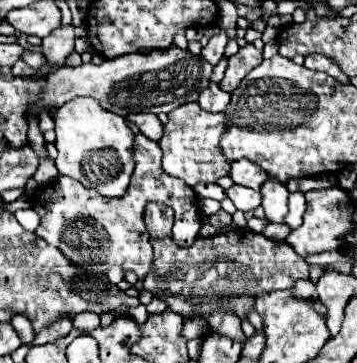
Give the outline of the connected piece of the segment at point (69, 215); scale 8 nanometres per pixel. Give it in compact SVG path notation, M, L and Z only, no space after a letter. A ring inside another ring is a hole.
M141 133L135 137L135 163L129 191L121 199L101 199L101 195L93 195L93 191L65 175L59 175L45 187L37 187L31 197L31 207L41 217L35 235L49 245L55 245L73 265L91 269L93 275L105 275L109 267L119 265L123 271L133 271L139 279L145 279L153 265L153 249L143 223L143 209L147 201L161 201L175 209L173 241L179 247L191 247L199 237L203 223L195 191L187 183L181 183L181 179L173 179L163 171L161 147ZM83 249L95 249L99 255L83 255Z

